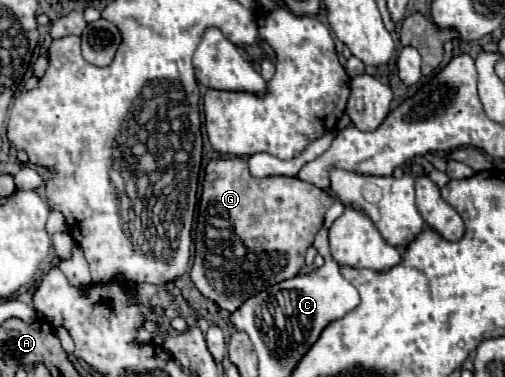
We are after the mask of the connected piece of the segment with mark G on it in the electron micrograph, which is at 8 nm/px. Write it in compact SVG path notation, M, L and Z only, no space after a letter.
M226 157L210 159L204 169L204 187L198 203L194 245L196 257L192 267L192 281L196 289L220 309L234 313L242 303L256 293L298 275L304 267L304 253L312 245L318 227L324 221L326 203L332 205L334 199L326 193L298 177L264 177L258 179L250 173L246 157Z

